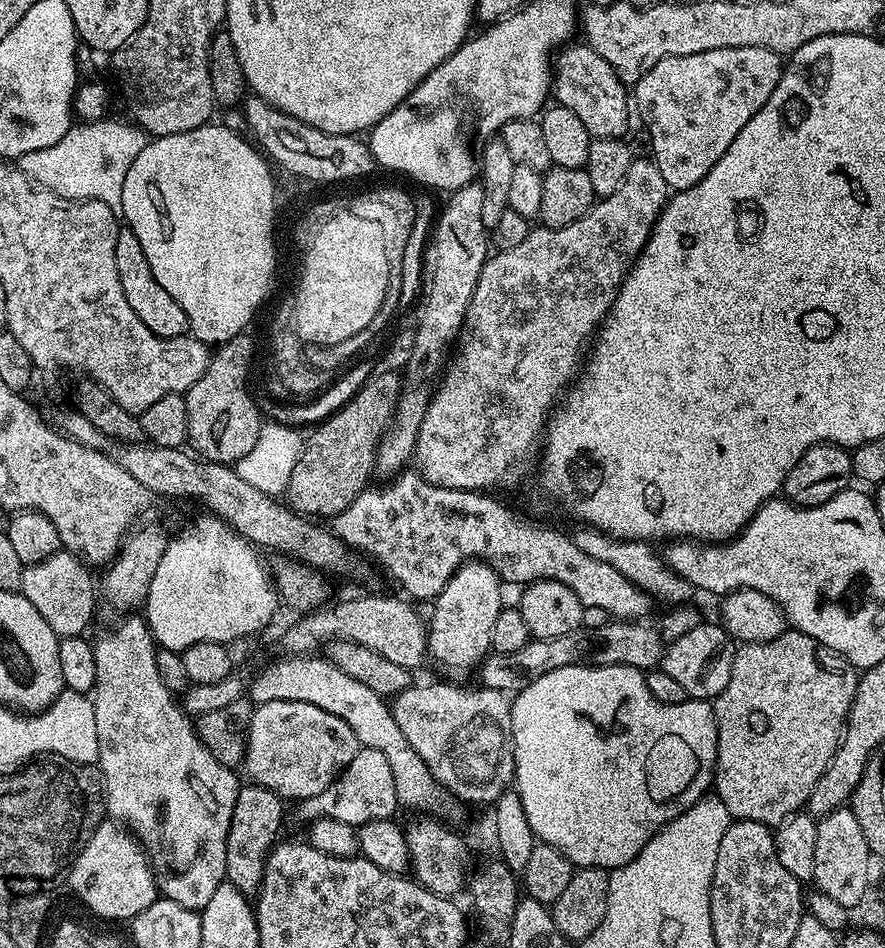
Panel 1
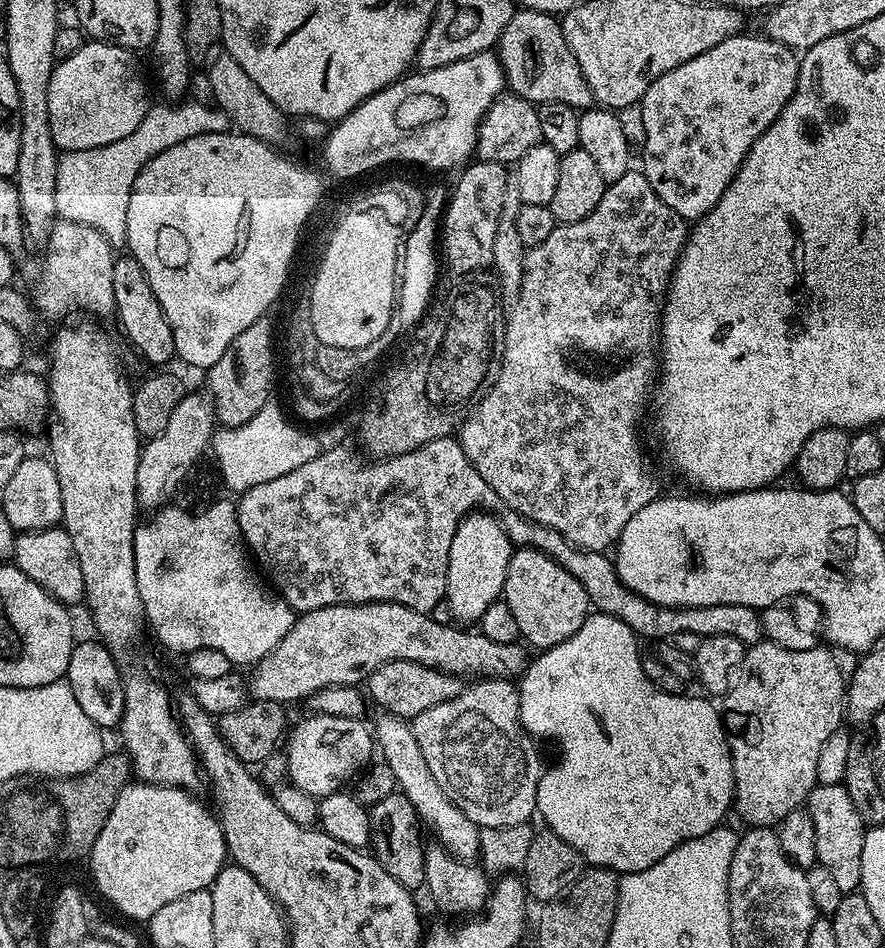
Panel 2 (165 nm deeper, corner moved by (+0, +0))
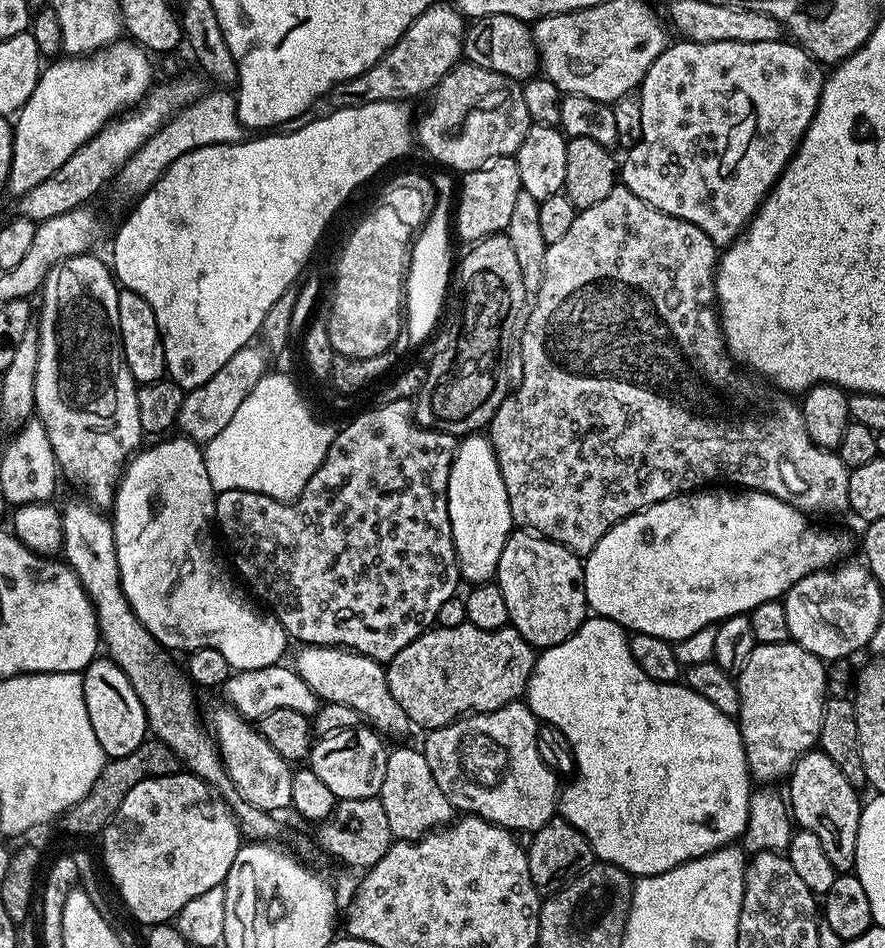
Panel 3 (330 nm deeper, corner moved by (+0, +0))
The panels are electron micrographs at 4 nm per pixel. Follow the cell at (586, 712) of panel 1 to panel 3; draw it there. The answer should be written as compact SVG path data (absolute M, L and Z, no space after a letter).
M610 618L584 620L573 636L566 638L566 642L545 648L537 655L536 665L528 683L526 703L537 721L544 723L545 720L546 723L553 724L568 739L568 744L572 747L572 756L576 759L576 777L568 785L563 785L560 793L559 815L588 839L592 855L597 861L618 866L626 870L629 876L639 878L666 874L666 870L674 870L674 866L682 866L694 858L702 858L707 852L735 845L746 830L754 781L752 773L748 770L748 759L739 723L733 717L722 714L722 710L718 710L714 702L706 702L706 698L689 688L687 683L663 684L650 678L650 674L646 674L646 670L642 670L642 666L634 662L628 645L629 639L629 633L623 626Z

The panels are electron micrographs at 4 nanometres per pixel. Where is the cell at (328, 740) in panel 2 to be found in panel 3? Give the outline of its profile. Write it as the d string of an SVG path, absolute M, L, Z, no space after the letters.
M368 726L338 729L313 743L310 753L310 767L322 783L328 787L337 800L350 798L379 797L382 790L382 777L386 775L386 758L389 749L384 748L381 733Z

